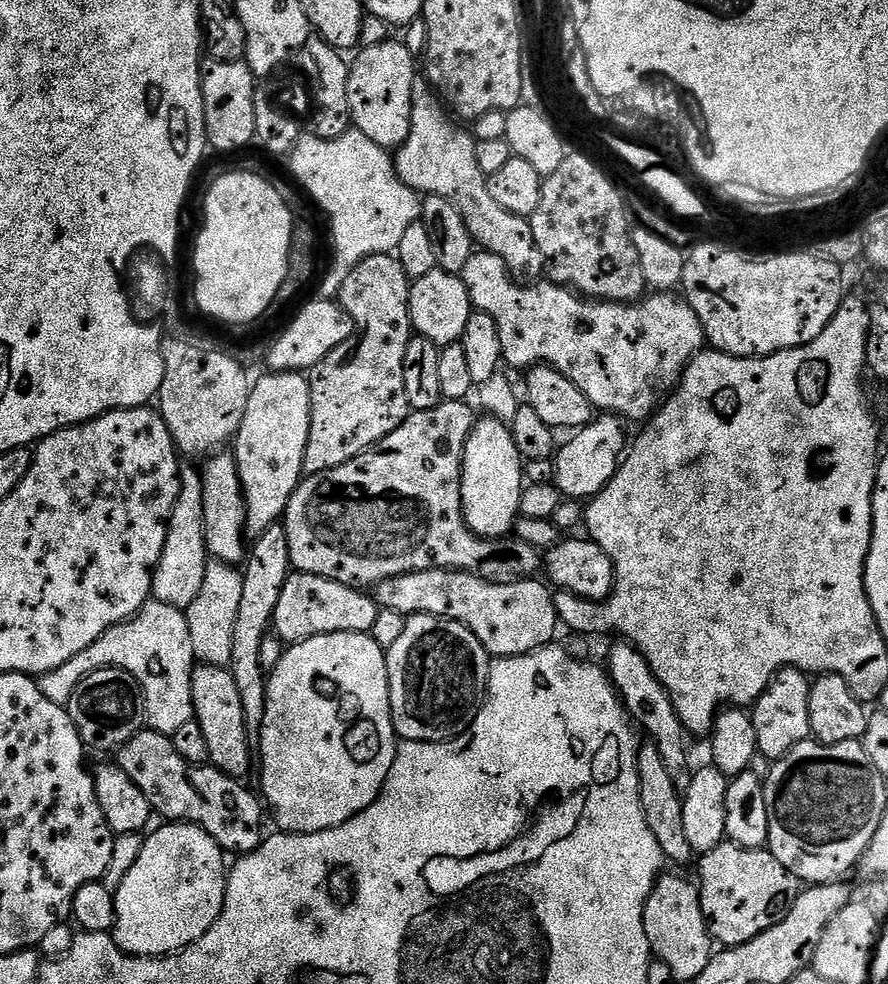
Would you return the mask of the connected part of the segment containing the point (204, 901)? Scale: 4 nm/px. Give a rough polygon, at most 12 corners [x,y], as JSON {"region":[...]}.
{"region":[[164,822],[115,890],[126,956],[174,956],[224,909],[225,853]]}

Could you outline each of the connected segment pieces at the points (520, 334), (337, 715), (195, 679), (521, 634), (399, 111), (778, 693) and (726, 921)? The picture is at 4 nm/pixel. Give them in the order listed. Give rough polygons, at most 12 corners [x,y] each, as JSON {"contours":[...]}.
{"contours":[[[458,274],[503,363],[547,364],[593,409],[647,421],[706,344],[687,300]],[[366,632],[291,645],[258,745],[285,832],[350,822],[398,737]],[[228,668],[192,669],[208,764],[243,781],[254,764]],[[453,568],[374,588],[380,608],[469,628],[489,657],[553,643],[554,592]],[[360,48],[348,70],[355,131],[389,150],[410,134],[418,60]],[[782,668],[751,705],[771,762],[812,736],[809,677]],[[764,848],[700,860],[717,945],[737,948],[792,908],[798,881]]]}

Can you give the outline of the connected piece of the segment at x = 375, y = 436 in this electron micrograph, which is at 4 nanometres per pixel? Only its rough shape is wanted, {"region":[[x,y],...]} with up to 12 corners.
{"region":[[392,254],[338,303],[356,331],[307,373],[304,476],[406,422],[409,287]]}

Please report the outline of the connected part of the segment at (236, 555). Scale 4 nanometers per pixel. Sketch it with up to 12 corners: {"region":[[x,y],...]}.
{"region":[[235,455],[203,464],[209,557],[246,560],[246,502]]}

